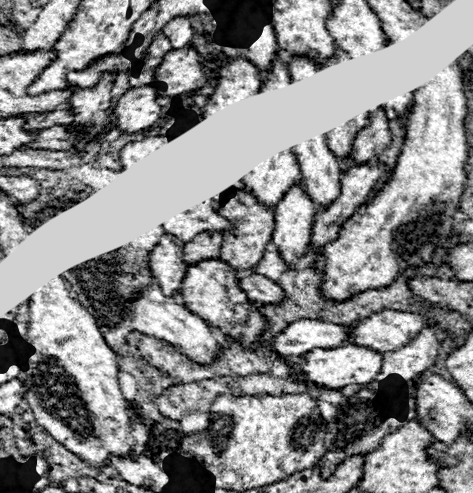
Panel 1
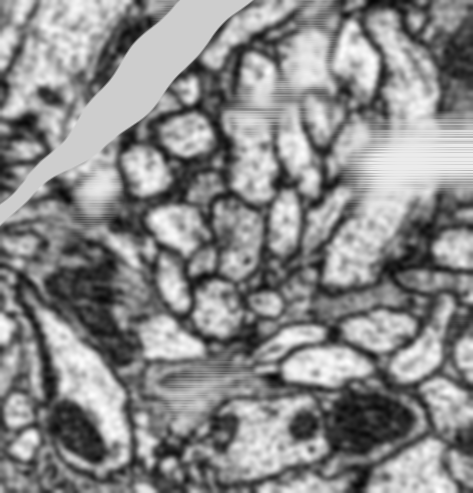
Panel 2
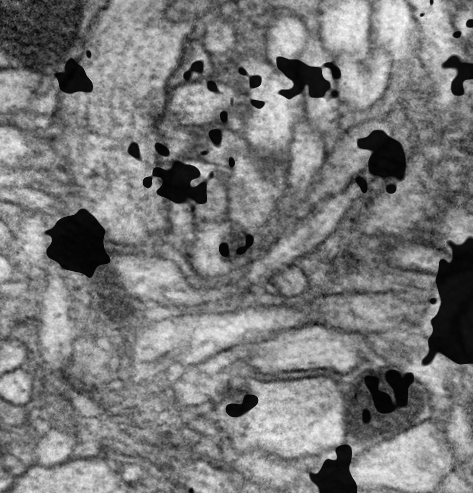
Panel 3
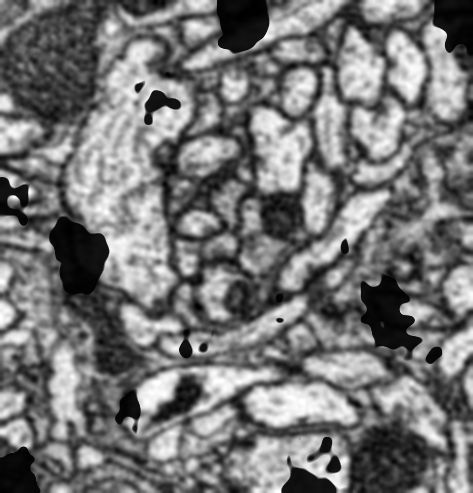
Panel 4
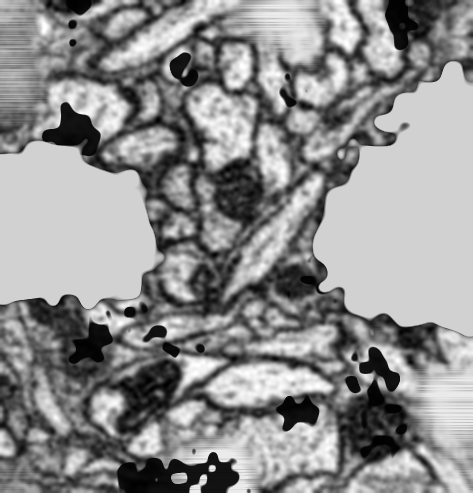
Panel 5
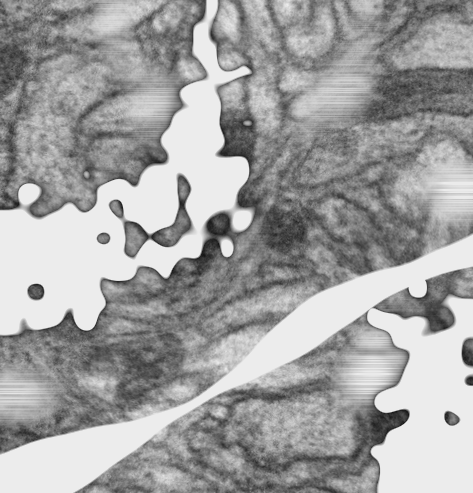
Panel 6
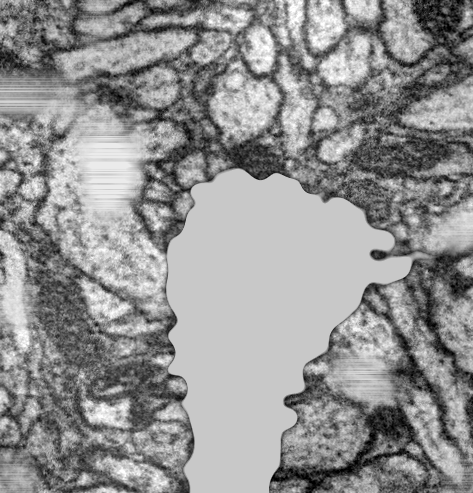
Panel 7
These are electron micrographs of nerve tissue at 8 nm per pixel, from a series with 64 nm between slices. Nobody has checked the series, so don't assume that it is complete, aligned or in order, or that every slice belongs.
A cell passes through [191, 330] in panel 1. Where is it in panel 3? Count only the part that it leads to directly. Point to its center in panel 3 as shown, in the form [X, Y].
[145, 277]

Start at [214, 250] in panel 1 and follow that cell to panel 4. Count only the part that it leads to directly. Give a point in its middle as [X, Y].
[225, 246]

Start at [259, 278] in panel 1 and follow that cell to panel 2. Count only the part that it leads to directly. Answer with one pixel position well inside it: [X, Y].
[266, 302]

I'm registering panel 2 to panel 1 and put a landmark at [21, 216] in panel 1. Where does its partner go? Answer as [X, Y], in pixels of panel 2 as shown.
[41, 281]

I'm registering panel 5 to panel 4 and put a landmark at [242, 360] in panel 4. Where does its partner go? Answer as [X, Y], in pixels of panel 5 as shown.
[217, 345]

